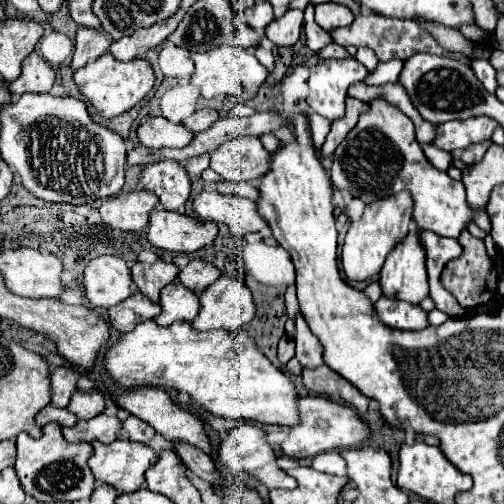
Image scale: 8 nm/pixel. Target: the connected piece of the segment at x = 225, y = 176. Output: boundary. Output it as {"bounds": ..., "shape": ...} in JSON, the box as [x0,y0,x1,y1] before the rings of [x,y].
{"bounds":[210,136,268,182],"shape":[[[240,136],[234,140],[224,142],[220,148],[216,148],[210,154],[210,168],[222,176],[222,180],[230,182],[244,182],[244,180],[256,180],[264,170],[268,168],[268,152],[260,144],[256,136]]]}

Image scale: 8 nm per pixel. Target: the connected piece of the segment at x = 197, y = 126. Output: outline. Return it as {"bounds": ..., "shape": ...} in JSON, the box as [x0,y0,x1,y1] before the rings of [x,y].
{"bounds":[182,108,218,132],"shape":[[[206,108],[206,110],[198,110],[194,112],[192,116],[188,116],[186,120],[182,120],[182,124],[190,130],[190,132],[204,132],[208,130],[214,122],[218,120],[218,112],[212,110],[212,108]]]}

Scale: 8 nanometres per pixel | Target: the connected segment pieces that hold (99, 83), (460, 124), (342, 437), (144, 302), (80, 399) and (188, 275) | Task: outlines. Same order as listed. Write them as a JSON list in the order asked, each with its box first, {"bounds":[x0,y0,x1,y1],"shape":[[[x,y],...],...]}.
[{"bounds":[74,54,154,120],"shape":[[[110,54],[100,56],[94,62],[88,62],[84,68],[74,72],[74,82],[78,90],[88,98],[88,102],[96,108],[96,112],[108,120],[114,116],[120,116],[122,112],[128,112],[134,108],[154,86],[154,72],[146,60],[132,60],[132,62],[120,62],[112,58]]]},{"bounds":[432,116,500,152],"shape":[[[474,116],[474,118],[466,118],[466,120],[444,122],[436,128],[436,136],[434,136],[432,144],[446,152],[452,152],[456,148],[468,148],[472,144],[490,140],[492,132],[498,126],[500,124],[488,116]]]},{"bounds":[282,396,368,460],"shape":[[[308,396],[298,400],[298,414],[300,414],[300,422],[290,428],[288,438],[282,442],[282,452],[290,458],[300,460],[300,458],[316,456],[324,450],[336,450],[336,448],[342,450],[342,448],[360,446],[368,440],[368,426],[360,420],[360,416],[350,406],[342,406],[320,396]]]},{"bounds":[108,294,160,332],"shape":[[[132,294],[130,298],[126,298],[124,302],[120,302],[118,306],[108,310],[108,320],[110,324],[118,330],[118,332],[130,332],[134,326],[138,326],[144,320],[152,320],[160,314],[160,306],[148,302],[148,298],[144,298],[144,294]]]},{"bounds":[68,390,104,420],"shape":[[[76,390],[70,398],[68,410],[72,414],[76,414],[76,418],[80,420],[90,420],[98,414],[102,414],[104,410],[104,396],[100,396],[100,392],[82,392]]]},{"bounds":[178,258,220,296],"shape":[[[198,258],[190,260],[188,266],[184,270],[180,270],[180,274],[178,274],[180,284],[186,286],[188,290],[192,290],[196,296],[200,296],[218,278],[220,278],[220,270]]]}]

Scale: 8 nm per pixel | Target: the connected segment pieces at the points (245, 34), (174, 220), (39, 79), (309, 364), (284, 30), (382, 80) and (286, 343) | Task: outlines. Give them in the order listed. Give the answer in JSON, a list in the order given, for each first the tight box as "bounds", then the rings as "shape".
[{"bounds":[232,14,260,48],"shape":[[[242,14],[234,16],[234,28],[236,28],[236,34],[234,34],[234,40],[232,40],[232,42],[234,42],[236,46],[254,48],[254,46],[260,42],[258,34],[248,26],[248,22],[244,22],[244,16],[242,16]]]},{"bounds":[146,204,216,252],"shape":[[[160,204],[152,210],[146,228],[150,244],[166,252],[196,252],[212,244],[216,234],[216,224],[200,222],[178,212],[168,212]]]},{"bounds":[8,52,54,96],"shape":[[[32,52],[22,62],[22,74],[8,84],[8,90],[14,96],[24,92],[48,92],[54,84],[54,70],[36,54]]]},{"bounds":[296,314,324,368],"shape":[[[302,314],[296,318],[296,358],[302,364],[302,368],[318,368],[324,364],[322,360],[322,344],[320,340],[312,334],[308,324],[304,322]]]},{"bounds":[266,10,302,46],"shape":[[[288,10],[282,18],[276,18],[266,28],[266,36],[276,46],[294,46],[302,34],[302,24],[302,10]]]},{"bounds":[364,60,402,84],"shape":[[[392,60],[392,62],[380,62],[378,68],[374,72],[368,74],[368,78],[364,80],[366,84],[386,84],[386,82],[396,82],[398,80],[398,74],[402,70],[402,64],[400,60]]]},{"bounds":[278,336,294,364],"shape":[[[284,336],[284,338],[280,340],[280,344],[278,344],[278,360],[280,360],[282,364],[286,364],[290,358],[294,358],[294,342]]]}]

